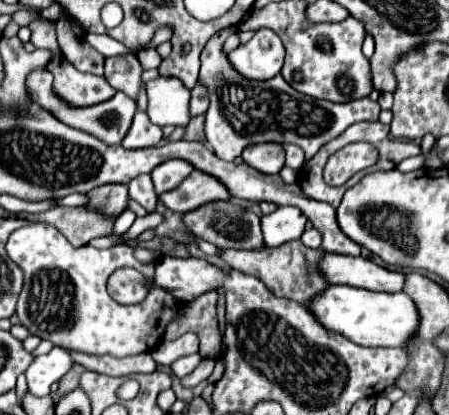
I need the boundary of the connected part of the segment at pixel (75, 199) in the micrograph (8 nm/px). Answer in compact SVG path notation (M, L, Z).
M72 193L72 195L56 199L56 203L62 207L78 207L78 205L84 205L84 201L86 201L86 195L82 193Z

